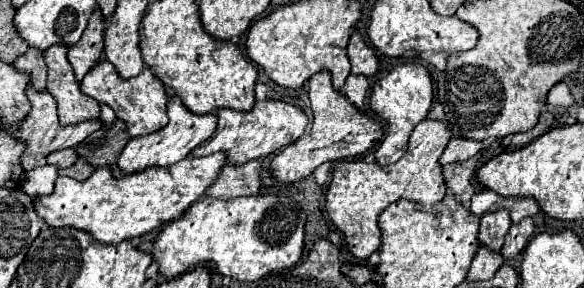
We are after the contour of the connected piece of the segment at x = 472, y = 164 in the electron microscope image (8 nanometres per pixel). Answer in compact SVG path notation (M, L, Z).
M478 153L476 157L468 159L464 163L450 163L442 169L448 191L454 193L466 207L470 207L470 199L476 193L474 181L476 181L476 165L478 165L480 157L482 157L482 153Z

